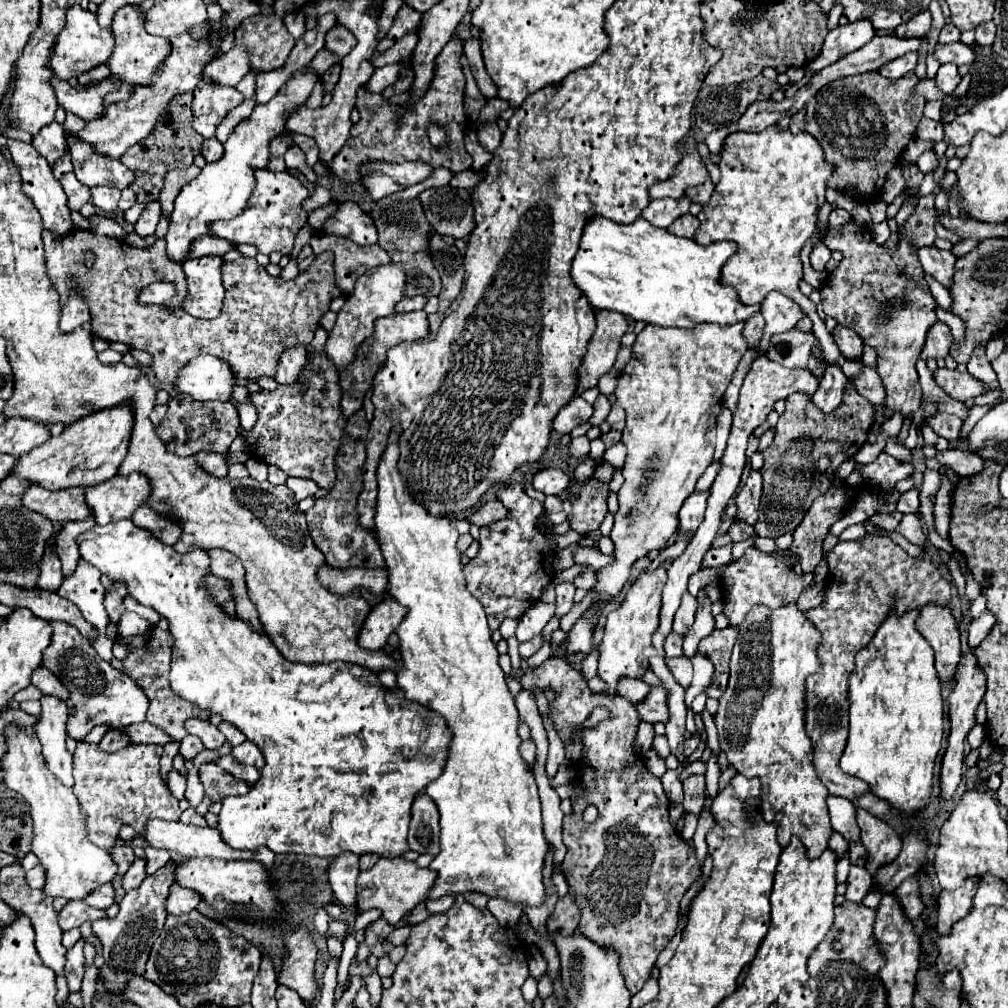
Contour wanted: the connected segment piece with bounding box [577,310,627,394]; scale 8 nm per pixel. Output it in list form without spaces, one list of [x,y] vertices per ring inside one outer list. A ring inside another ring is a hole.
[[[611,310],[597,312],[597,330],[589,340],[587,352],[581,362],[577,394],[597,386],[599,376],[607,374],[613,368],[625,332],[627,332],[627,318],[623,314]]]

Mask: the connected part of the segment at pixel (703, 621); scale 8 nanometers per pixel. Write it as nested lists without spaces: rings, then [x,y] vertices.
[[[703,590],[699,592],[697,600],[699,600],[699,608],[697,608],[697,614],[695,614],[695,624],[685,634],[685,644],[683,644],[683,654],[687,658],[691,658],[691,656],[697,654],[699,642],[703,638],[707,638],[713,632],[713,628],[715,628],[715,618],[711,614],[711,602],[705,598]]]

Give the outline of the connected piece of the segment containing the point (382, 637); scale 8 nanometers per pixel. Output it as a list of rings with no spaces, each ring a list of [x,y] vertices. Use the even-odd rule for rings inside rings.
[[[385,598],[375,604],[365,620],[365,626],[359,632],[359,646],[369,650],[383,648],[387,644],[387,638],[403,622],[405,612],[407,610],[395,598]]]

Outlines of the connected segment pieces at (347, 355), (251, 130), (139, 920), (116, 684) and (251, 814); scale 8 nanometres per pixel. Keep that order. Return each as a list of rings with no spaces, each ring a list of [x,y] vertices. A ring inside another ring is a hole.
[[[393,262],[387,264],[387,266],[377,266],[377,268],[369,270],[367,274],[363,274],[355,282],[355,290],[347,296],[345,306],[337,312],[337,324],[329,332],[329,338],[327,338],[327,344],[325,344],[327,358],[333,362],[333,366],[339,372],[345,370],[345,366],[349,366],[349,362],[353,362],[353,358],[357,354],[357,346],[369,334],[373,334],[375,320],[395,312],[395,304],[403,298],[403,286],[405,286],[403,266],[393,264]]]
[[[307,68],[301,72],[295,72],[293,78],[277,92],[277,96],[273,100],[269,100],[263,106],[255,106],[253,114],[235,126],[235,132],[225,142],[223,158],[219,162],[207,164],[201,170],[201,174],[179,192],[179,196],[175,200],[175,210],[171,212],[169,232],[165,236],[167,256],[173,262],[185,262],[185,258],[189,258],[189,254],[191,254],[193,242],[199,236],[209,234],[209,226],[213,222],[231,220],[231,218],[237,218],[237,214],[243,214],[243,210],[253,194],[253,186],[255,186],[253,172],[257,168],[265,168],[269,162],[269,150],[267,150],[269,140],[283,132],[287,112],[295,106],[305,104],[305,100],[309,98],[309,94],[313,90],[315,80],[317,80],[317,76],[311,74]]]
[[[171,860],[169,864],[161,866],[155,874],[145,876],[141,886],[137,890],[129,890],[123,900],[121,900],[121,910],[115,918],[105,918],[93,922],[93,934],[99,936],[103,944],[103,958],[105,964],[99,970],[101,980],[105,982],[109,992],[121,992],[121,988],[127,984],[127,980],[133,974],[143,974],[145,972],[145,962],[149,956],[149,950],[157,938],[157,934],[163,928],[165,922],[165,898],[169,896],[169,888],[173,884],[173,870],[175,862]]]
[[[51,622],[53,636],[51,644],[43,654],[43,666],[49,668],[69,690],[67,698],[67,732],[75,740],[83,740],[95,726],[109,724],[109,726],[129,726],[145,722],[147,708],[131,708],[133,702],[143,700],[143,690],[121,670],[115,670],[109,662],[101,660],[99,654],[93,650],[91,642],[79,634],[77,628],[65,622]]]
[[[133,520],[111,522],[109,526],[95,526],[93,530],[81,534],[77,538],[77,542],[79,542],[79,554],[81,554],[83,560],[87,560],[95,568],[99,568],[101,574],[105,574],[111,582],[125,584],[127,590],[129,590],[129,596],[133,596],[143,606],[149,606],[155,612],[159,612],[163,618],[167,618],[171,636],[175,640],[173,658],[171,658],[171,674],[169,674],[173,692],[179,694],[181,698],[197,704],[201,710],[209,710],[211,714],[219,714],[223,720],[237,726],[265,754],[267,764],[261,770],[259,782],[253,784],[251,790],[245,796],[227,796],[227,798],[223,798],[217,830],[221,832],[221,840],[225,844],[229,844],[231,848],[237,848],[237,850],[255,850],[259,846],[267,846],[275,854],[293,852],[293,854],[305,854],[305,856],[321,856],[321,858],[327,858],[327,860],[337,858],[341,852],[353,852],[357,856],[379,854],[383,858],[397,858],[397,856],[409,852],[407,830],[409,830],[409,820],[411,820],[411,802],[413,802],[415,794],[423,792],[425,786],[431,780],[437,778],[437,774],[441,776],[441,768],[445,764],[445,756],[447,756],[447,748],[449,748],[449,740],[451,740],[451,732],[449,732],[445,720],[437,712],[433,712],[433,710],[429,710],[425,706],[419,706],[415,702],[409,702],[403,696],[401,690],[397,692],[399,704],[389,706],[385,702],[387,690],[379,682],[379,676],[373,674],[371,670],[365,670],[359,664],[331,662],[331,664],[311,664],[311,666],[307,666],[307,664],[293,664],[293,662],[285,660],[283,654],[273,646],[273,640],[265,632],[251,630],[251,626],[245,620],[241,620],[239,616],[227,616],[225,610],[213,600],[213,594],[211,594],[209,586],[205,586],[205,578],[211,574],[211,568],[209,568],[211,558],[209,558],[209,554],[205,550],[199,550],[199,556],[177,554],[173,546],[153,538],[153,534],[149,534],[149,530],[145,530],[141,526],[133,526]]]

